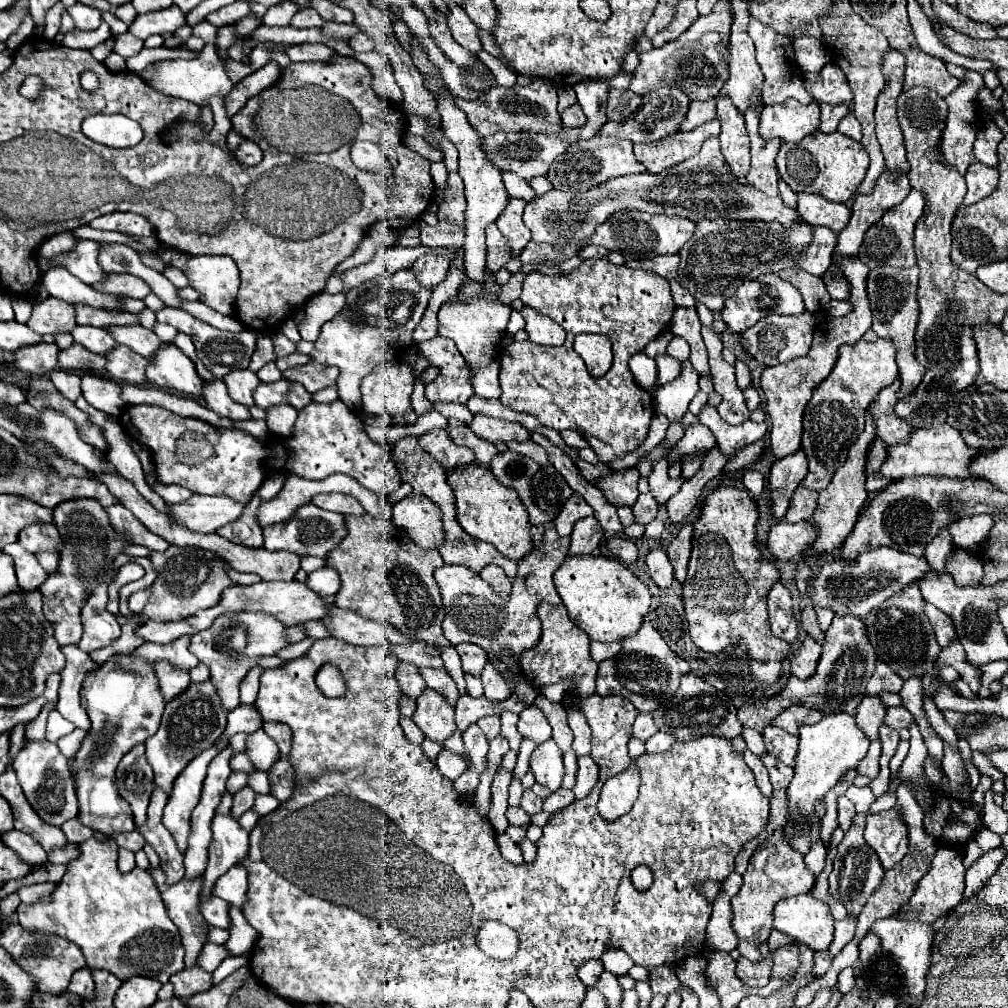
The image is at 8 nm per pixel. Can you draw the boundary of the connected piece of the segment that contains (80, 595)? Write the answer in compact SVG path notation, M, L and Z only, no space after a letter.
M74 499L60 503L54 509L54 525L64 537L64 549L60 551L60 571L50 575L38 591L44 595L44 617L54 627L54 639L58 639L58 645L64 647L66 643L78 643L82 637L80 609L86 591L94 591L98 583L112 583L112 561L128 543L112 529L104 507L94 499Z

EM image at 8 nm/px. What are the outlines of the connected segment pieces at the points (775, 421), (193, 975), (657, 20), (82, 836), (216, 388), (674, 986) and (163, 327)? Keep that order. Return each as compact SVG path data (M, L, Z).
M832 257L832 263L840 267L840 273L848 279L850 283L850 299L848 303L852 305L852 311L844 317L834 317L830 323L814 333L812 349L804 359L792 359L790 363L784 365L774 365L766 367L760 379L760 389L764 397L768 397L766 403L766 413L770 417L770 447L774 457L786 457L792 455L800 449L802 443L802 415L806 409L806 403L810 401L810 395L818 383L822 383L836 359L838 359L838 349L846 341L856 341L860 339L872 325L872 311L870 311L870 301L866 293L866 279L868 279L868 267L858 259L858 257L846 257L846 259L836 259Z
M192 967L192 969L184 969L178 975L172 975L170 983L174 985L174 993L178 999L188 999L212 987L212 973L204 971L202 967Z
M658 5L658 7L654 9L654 15L650 17L650 21L648 21L648 25L646 25L644 35L646 35L648 39L652 39L652 37L654 37L656 33L660 33L666 25L670 25L672 19L674 19L674 5Z
M78 817L68 819L68 821L62 825L62 831L66 833L66 839L68 839L70 843L84 843L86 839L90 839L90 837L94 835L94 831L92 831L90 827L82 825Z
M214 379L214 381L204 381L204 389L202 389L202 399L206 401L206 407L216 411L222 417L228 419L250 419L248 407L236 403L230 399L226 385L222 379Z
M656 967L652 973L650 973L650 985L652 985L652 991L654 993L660 993L664 997L668 997L670 993L678 991L680 989L680 981L674 973L674 967Z
M154 323L154 327L152 327L152 331L162 339L162 341L166 341L166 343L172 343L174 341L174 337L176 337L176 329L174 327L170 327L170 325L166 325L166 323Z

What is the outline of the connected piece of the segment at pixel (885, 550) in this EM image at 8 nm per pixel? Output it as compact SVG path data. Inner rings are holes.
M878 547L858 555L856 563L842 563L842 559L838 559L822 565L818 577L812 583L810 599L814 605L830 607L836 615L866 617L874 607L884 603L888 597L892 597L894 593L902 591L912 583L918 583L928 573L934 573L934 569L928 565L924 557L906 555L890 547Z

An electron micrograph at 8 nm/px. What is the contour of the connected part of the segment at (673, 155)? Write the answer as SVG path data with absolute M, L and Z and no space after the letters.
M714 119L710 123L704 123L702 127L696 127L694 131L678 131L676 135L668 135L658 143L634 145L634 155L650 173L660 173L696 155L704 139L712 135L716 137L718 131L720 131L720 123Z

